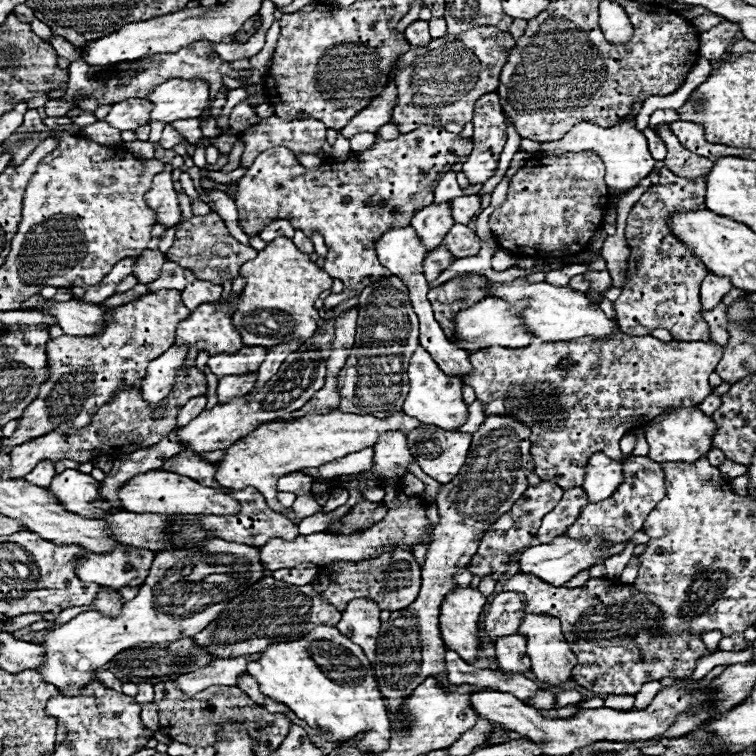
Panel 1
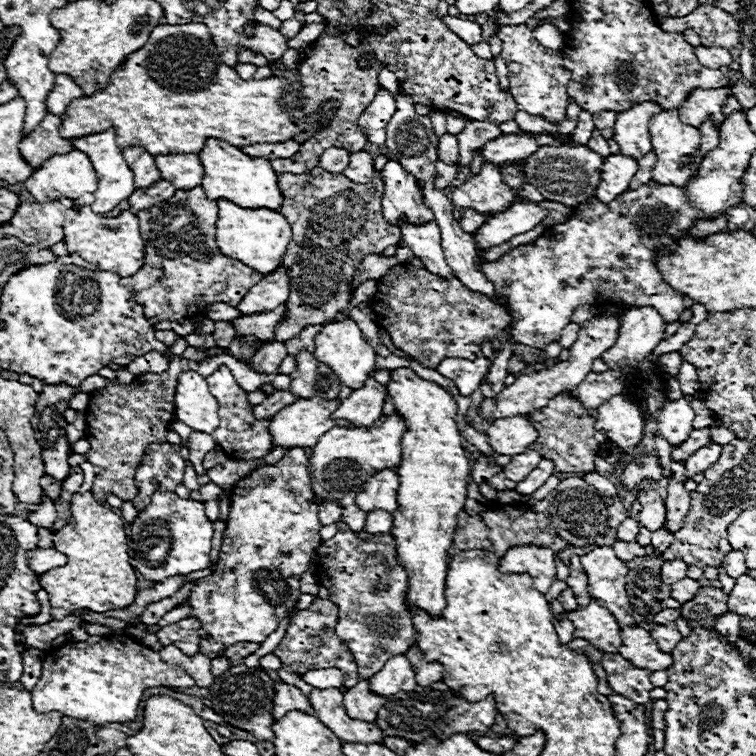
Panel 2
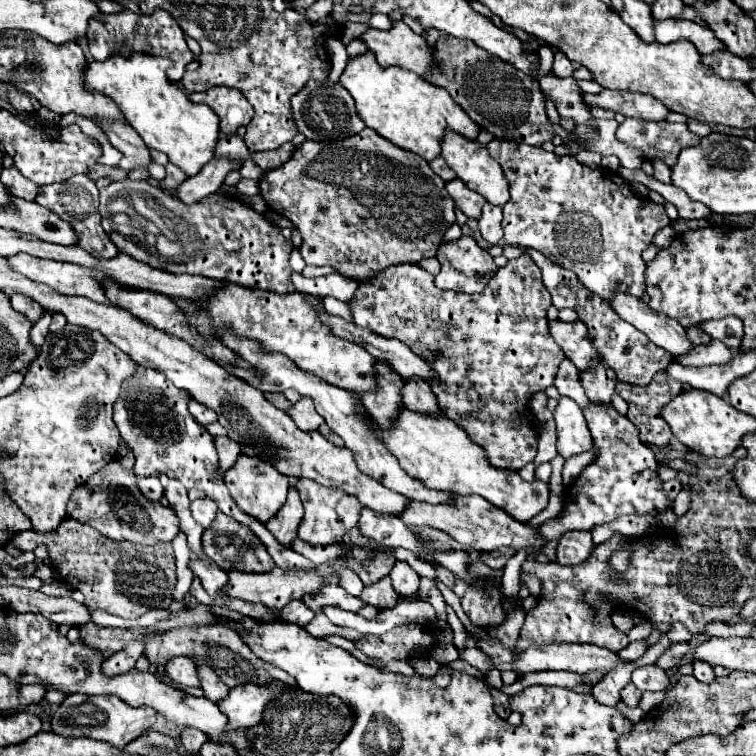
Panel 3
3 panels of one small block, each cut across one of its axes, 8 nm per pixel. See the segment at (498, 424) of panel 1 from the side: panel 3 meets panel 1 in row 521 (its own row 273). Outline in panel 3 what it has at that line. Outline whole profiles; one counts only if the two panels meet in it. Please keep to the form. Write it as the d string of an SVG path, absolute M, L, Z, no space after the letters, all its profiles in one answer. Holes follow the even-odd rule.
M460 236L458 240L442 242L436 258L442 264L442 270L434 282L442 290L478 294L488 286L488 280L498 270L494 258L480 248L472 236Z

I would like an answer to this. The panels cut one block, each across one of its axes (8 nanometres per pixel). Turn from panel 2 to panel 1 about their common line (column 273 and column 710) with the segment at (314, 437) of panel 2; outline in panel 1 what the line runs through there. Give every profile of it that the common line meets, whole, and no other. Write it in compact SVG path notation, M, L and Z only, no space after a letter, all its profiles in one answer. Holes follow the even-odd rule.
M696 406L694 408L676 408L656 416L650 426L644 428L646 440L650 444L648 458L654 462L694 462L710 450L710 438L714 436L714 422L710 416L704 416Z

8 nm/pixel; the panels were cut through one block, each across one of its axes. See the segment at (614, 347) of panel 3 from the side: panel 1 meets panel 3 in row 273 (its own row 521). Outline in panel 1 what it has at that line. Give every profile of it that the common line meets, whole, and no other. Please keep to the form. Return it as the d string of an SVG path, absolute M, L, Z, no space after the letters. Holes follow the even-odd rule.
M582 488L566 490L562 500L556 504L556 508L542 518L542 526L538 528L538 534L536 534L538 542L550 544L556 536L562 536L566 532L566 528L570 526L570 522L576 520L576 516L580 514L580 508L584 504L588 504L588 500L586 500L586 494Z

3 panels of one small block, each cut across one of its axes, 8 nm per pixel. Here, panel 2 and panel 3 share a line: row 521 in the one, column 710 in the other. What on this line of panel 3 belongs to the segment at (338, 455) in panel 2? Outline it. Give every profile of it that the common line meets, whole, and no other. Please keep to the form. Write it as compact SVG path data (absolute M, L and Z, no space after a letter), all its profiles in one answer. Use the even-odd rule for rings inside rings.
M712 340L710 344L697 345L690 350L690 354L680 356L678 362L684 366L710 366L710 364L728 364L734 358L734 352L726 348L722 342Z

